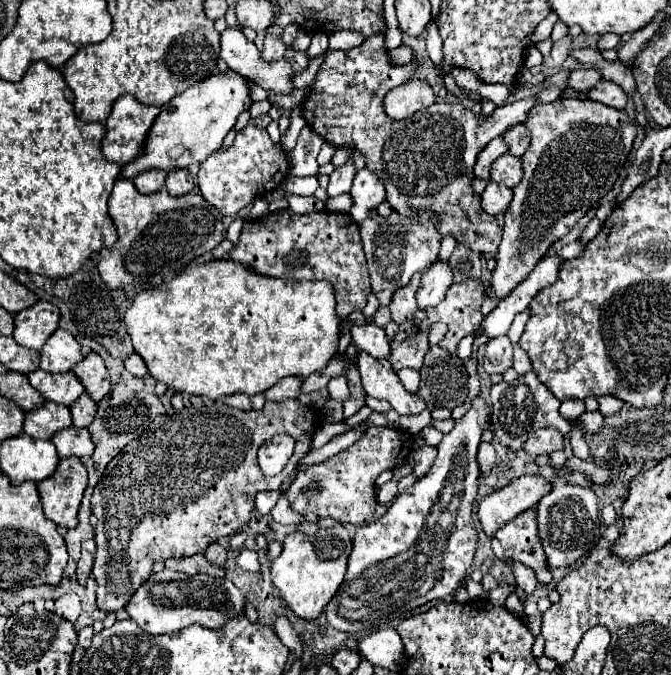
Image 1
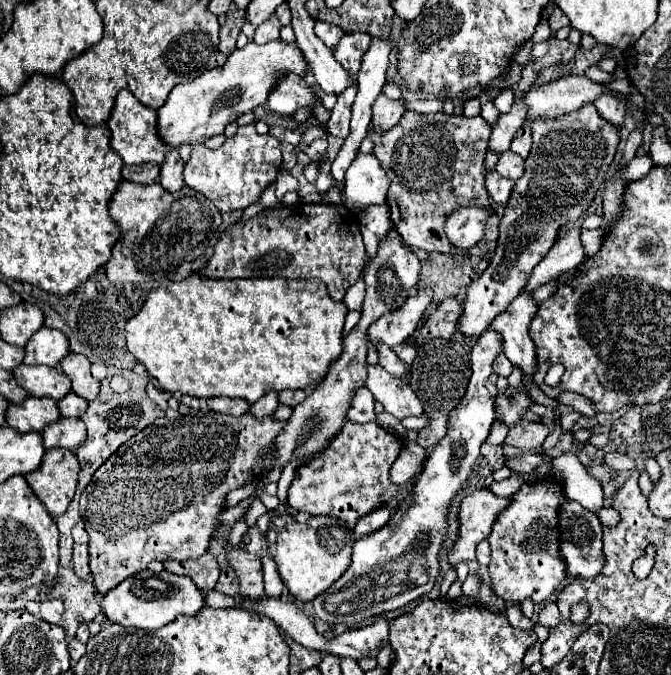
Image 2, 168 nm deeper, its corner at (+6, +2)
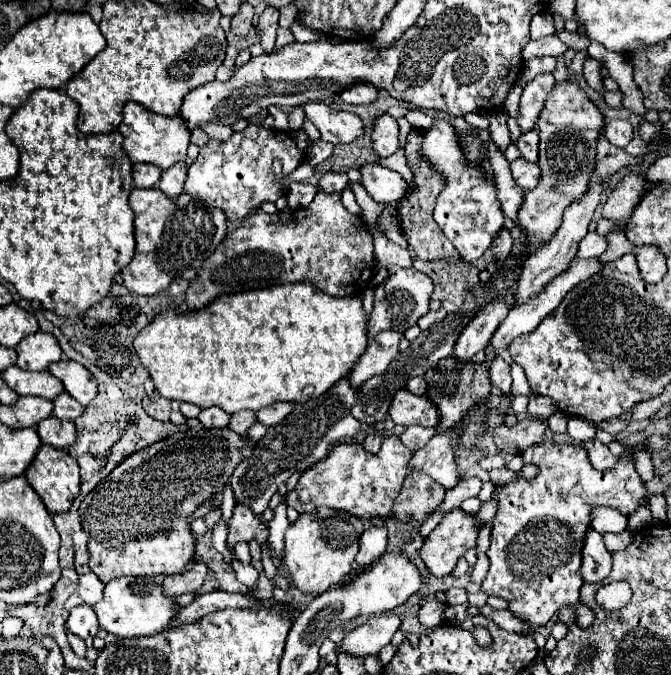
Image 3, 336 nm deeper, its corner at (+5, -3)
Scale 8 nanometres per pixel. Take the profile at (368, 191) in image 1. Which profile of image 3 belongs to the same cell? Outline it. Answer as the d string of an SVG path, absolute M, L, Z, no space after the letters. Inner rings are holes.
M366 164L362 168L362 184L376 202L384 204L400 200L408 190L404 178L398 172L378 164Z

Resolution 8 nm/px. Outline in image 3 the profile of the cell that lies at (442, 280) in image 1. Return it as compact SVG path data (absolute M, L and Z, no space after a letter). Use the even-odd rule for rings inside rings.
M394 330L380 332L370 342L370 346L364 352L364 356L358 360L356 368L352 368L352 372L348 374L350 386L358 390L372 376L384 374L386 368L390 366L390 362L394 360L394 356L398 354L398 340L400 338L402 338L402 334L394 332Z

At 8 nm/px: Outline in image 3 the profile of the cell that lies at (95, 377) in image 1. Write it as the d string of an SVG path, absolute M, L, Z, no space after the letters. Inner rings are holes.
M60 360L50 364L48 370L64 384L64 390L82 406L86 406L98 392L94 376L78 362Z

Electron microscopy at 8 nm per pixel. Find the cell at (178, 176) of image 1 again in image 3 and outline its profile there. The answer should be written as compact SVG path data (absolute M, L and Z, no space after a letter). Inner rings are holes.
M178 162L172 168L162 172L162 178L158 182L158 188L166 194L166 196L180 196L184 192L184 180L186 180L186 172L188 166L186 162Z

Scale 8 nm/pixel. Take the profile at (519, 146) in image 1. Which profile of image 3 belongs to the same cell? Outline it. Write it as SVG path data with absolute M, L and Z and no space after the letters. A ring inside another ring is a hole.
M536 128L524 132L516 146L522 152L522 158L526 158L530 162L536 162L538 160L538 132L536 132Z

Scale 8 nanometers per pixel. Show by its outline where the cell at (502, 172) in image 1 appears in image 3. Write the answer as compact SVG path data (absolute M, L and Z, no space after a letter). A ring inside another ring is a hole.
M518 158L510 164L510 168L512 168L512 176L518 186L522 186L524 190L536 188L536 182L540 180L540 166L538 164L528 162L524 158Z

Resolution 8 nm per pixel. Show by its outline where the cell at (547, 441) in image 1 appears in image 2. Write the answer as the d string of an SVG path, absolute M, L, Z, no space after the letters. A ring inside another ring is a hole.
M521 419L509 433L507 433L507 439L505 443L507 445L513 445L521 451L537 451L543 441L547 439L549 435L549 429L545 423L533 423L533 421L525 421Z

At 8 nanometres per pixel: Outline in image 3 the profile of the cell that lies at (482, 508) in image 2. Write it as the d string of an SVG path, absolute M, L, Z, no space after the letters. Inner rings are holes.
M460 508L444 514L442 522L430 532L420 548L420 558L424 560L428 572L436 578L448 576L458 558L476 546L478 530L474 516L462 512Z

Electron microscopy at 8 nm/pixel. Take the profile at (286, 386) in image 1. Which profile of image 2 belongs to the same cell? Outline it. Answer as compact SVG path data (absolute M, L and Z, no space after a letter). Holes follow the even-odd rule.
M271 391L267 395L263 395L263 399L259 399L259 403L253 403L249 413L253 413L255 417L267 417L267 415L273 415L273 411L277 409L279 405L279 395L271 395Z

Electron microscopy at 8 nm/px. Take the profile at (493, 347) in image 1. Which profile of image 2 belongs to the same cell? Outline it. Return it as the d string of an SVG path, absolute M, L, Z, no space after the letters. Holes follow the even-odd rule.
M499 351L499 355L495 357L495 363L493 363L493 371L495 371L497 375L507 377L507 375L511 373L511 369L513 369L511 361L509 361L509 359L503 355L503 351Z

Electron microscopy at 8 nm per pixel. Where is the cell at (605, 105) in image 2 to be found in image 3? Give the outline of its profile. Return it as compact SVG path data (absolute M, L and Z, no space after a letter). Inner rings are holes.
M608 120L606 122L606 138L612 146L626 148L626 144L632 140L632 124L628 120Z

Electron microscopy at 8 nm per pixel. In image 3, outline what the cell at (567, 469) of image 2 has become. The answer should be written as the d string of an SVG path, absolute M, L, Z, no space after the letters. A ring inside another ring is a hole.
M596 508L592 512L592 528L600 534L624 532L626 524L628 524L628 518L624 518L620 512L612 508Z

